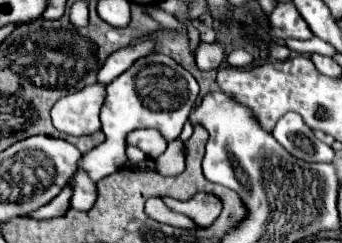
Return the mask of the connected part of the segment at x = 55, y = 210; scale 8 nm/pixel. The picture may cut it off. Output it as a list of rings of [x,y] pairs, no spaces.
[[[62,188],[62,192],[60,192],[56,198],[52,198],[48,204],[40,206],[38,210],[30,212],[30,214],[28,214],[28,218],[36,218],[36,220],[48,220],[48,218],[62,216],[62,214],[68,210],[70,196],[72,196],[72,190],[70,190],[70,188]]]

